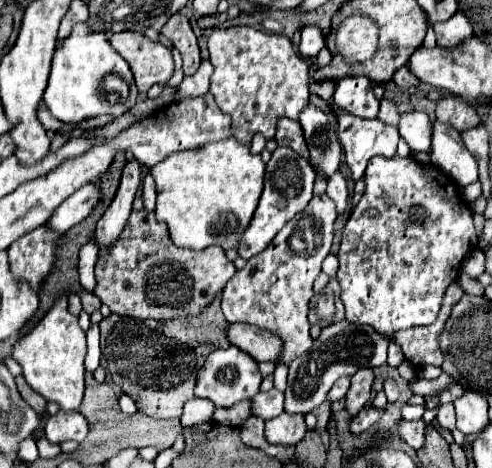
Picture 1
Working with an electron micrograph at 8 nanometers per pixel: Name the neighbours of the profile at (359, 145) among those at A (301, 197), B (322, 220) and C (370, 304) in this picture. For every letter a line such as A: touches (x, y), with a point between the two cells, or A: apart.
A: apart
B: apart
C: touches (375, 156)

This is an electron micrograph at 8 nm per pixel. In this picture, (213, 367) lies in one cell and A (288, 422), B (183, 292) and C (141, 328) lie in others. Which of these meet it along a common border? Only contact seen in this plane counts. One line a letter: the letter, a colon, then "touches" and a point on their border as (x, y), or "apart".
A: apart
B: apart
C: touches (203, 364)

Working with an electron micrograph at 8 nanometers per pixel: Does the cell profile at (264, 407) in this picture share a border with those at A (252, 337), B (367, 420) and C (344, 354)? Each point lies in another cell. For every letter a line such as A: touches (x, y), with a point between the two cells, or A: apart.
A: apart
B: apart
C: touches (284, 402)

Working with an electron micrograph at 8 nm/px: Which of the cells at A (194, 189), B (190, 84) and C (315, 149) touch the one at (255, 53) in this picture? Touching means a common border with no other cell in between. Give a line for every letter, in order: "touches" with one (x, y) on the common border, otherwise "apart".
A: touches (240, 142)
B: touches (211, 74)
C: touches (302, 111)

